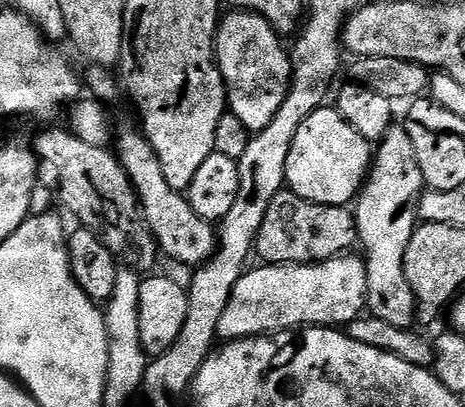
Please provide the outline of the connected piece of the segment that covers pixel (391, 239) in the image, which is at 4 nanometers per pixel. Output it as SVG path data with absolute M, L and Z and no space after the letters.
M391 127L373 150L366 183L352 212L366 262L366 309L369 316L401 329L411 328L416 321L412 287L408 287L404 275L404 255L416 228L418 199L423 192L422 172L416 163L412 139L405 127Z

